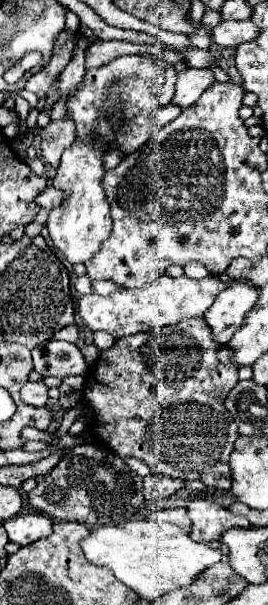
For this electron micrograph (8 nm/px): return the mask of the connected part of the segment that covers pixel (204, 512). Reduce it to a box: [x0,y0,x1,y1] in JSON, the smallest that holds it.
[187,498,251,544]

